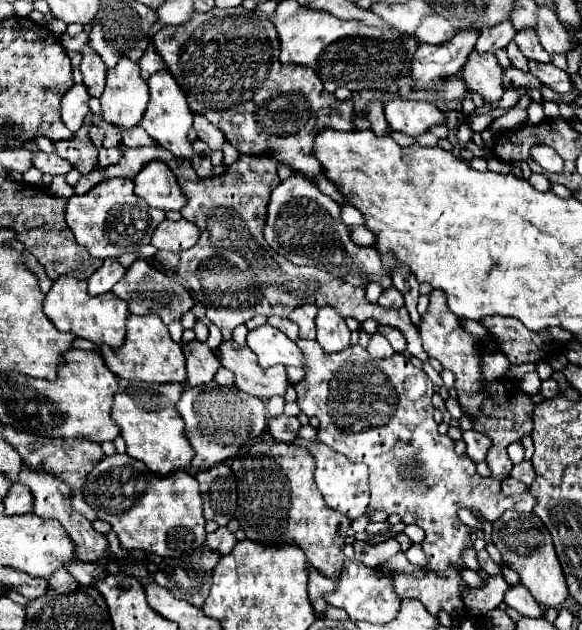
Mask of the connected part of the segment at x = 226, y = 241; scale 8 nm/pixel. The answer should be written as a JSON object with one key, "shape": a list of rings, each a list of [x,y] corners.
{"shape":[[[139,146],[139,148],[127,148],[121,162],[109,168],[95,168],[91,176],[81,176],[81,180],[75,186],[75,194],[85,194],[105,178],[133,178],[139,168],[145,164],[159,160],[171,168],[171,172],[177,176],[179,184],[183,186],[183,192],[187,194],[187,206],[181,210],[183,216],[187,216],[189,222],[193,222],[201,236],[197,244],[191,250],[185,250],[183,254],[165,254],[153,256],[153,264],[157,266],[157,260],[161,262],[161,268],[165,272],[171,272],[181,278],[181,282],[195,294],[195,298],[205,304],[207,316],[219,312],[239,312],[241,324],[245,324],[249,318],[257,314],[265,316],[283,316],[287,318],[291,310],[297,304],[313,304],[317,308],[321,306],[335,306],[343,318],[351,316],[359,322],[365,322],[369,318],[377,320],[379,324],[395,326],[399,328],[407,338],[407,352],[421,358],[427,356],[421,346],[419,330],[413,326],[411,318],[407,318],[407,308],[399,310],[385,310],[379,304],[373,304],[365,298],[365,286],[353,286],[343,280],[331,280],[327,284],[319,284],[313,278],[313,270],[295,266],[287,258],[275,254],[265,238],[263,238],[263,218],[267,216],[267,202],[271,194],[271,160],[269,158],[251,158],[241,156],[235,164],[229,166],[229,170],[213,180],[201,180],[191,162],[175,162],[171,160],[171,154],[167,154],[161,146]]]}

